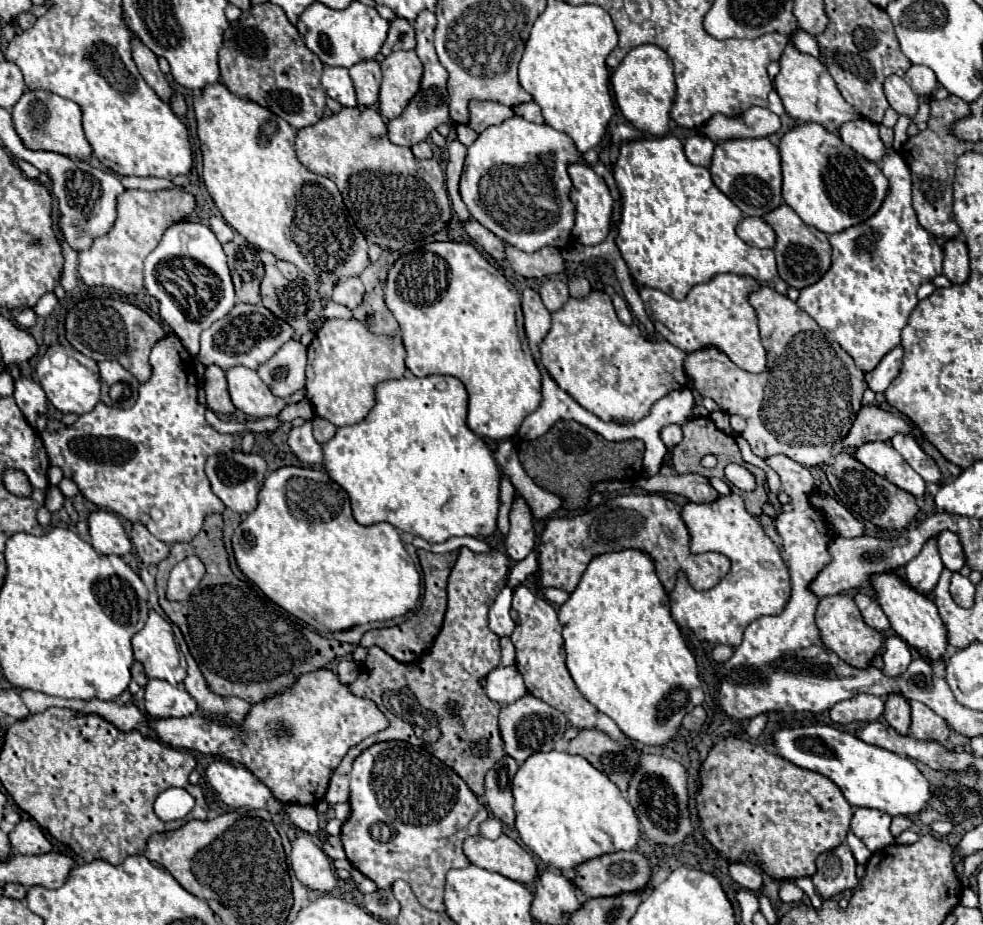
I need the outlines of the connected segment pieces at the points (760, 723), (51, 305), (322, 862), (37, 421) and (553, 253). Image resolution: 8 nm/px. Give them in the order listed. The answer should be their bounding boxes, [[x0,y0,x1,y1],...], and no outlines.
[[747,714,767,738],[33,292,57,318],[291,836,337,892],[13,378,47,432],[505,246,567,278]]

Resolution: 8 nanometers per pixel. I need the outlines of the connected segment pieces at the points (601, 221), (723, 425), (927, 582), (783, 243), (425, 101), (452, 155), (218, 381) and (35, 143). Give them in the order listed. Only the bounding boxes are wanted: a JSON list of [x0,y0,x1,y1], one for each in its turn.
[[567,164,613,246],[710,410,737,437],[905,540,943,596],[763,204,831,290],[387,10,449,146],[447,138,471,222],[203,366,235,414],[11,90,91,160]]

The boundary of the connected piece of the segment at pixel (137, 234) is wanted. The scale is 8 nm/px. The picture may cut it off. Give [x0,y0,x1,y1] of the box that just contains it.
[79,186,195,294]

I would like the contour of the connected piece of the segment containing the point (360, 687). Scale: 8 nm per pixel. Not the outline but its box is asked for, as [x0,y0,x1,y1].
[323,548,509,806]

